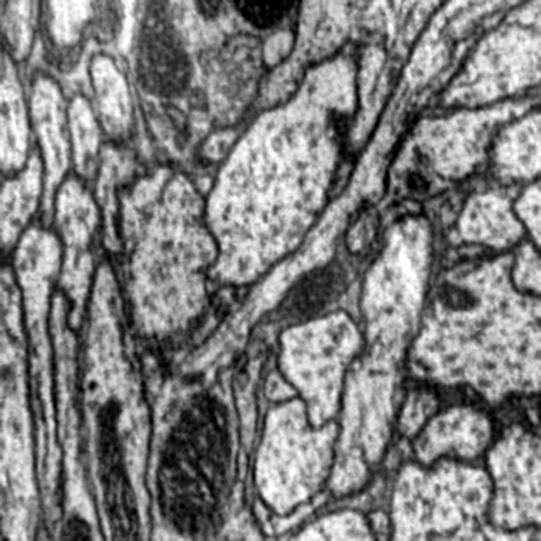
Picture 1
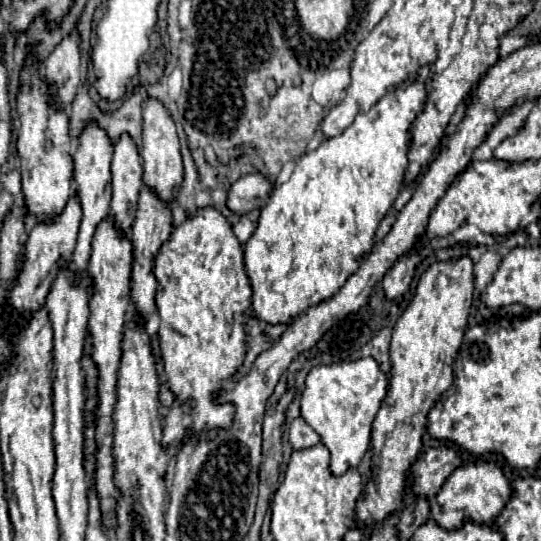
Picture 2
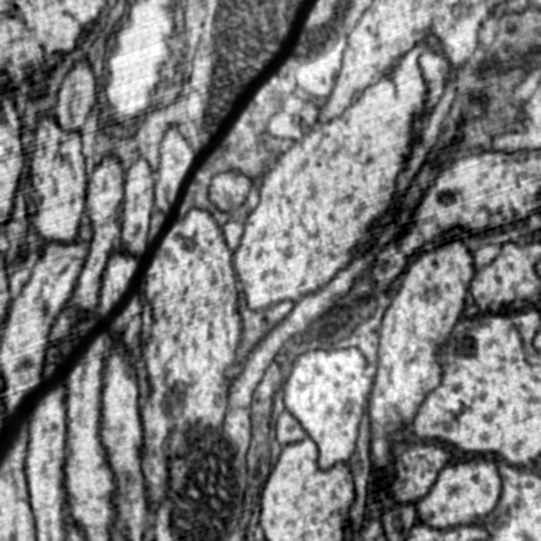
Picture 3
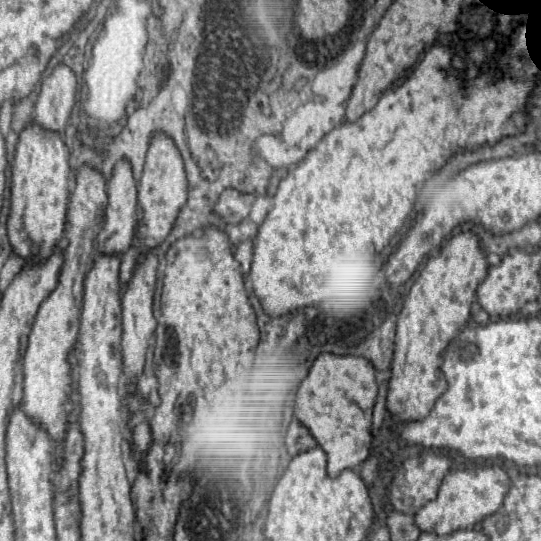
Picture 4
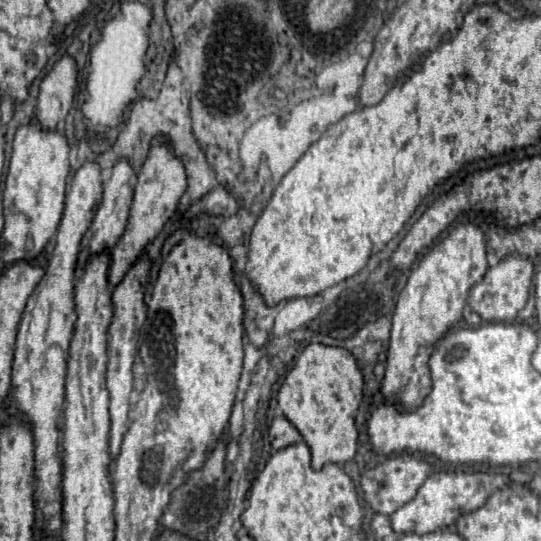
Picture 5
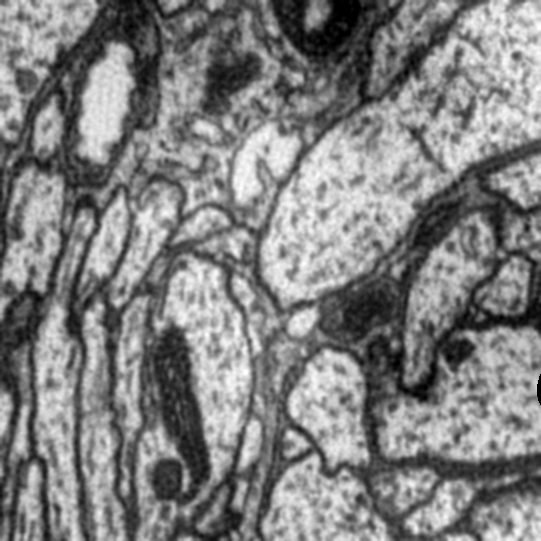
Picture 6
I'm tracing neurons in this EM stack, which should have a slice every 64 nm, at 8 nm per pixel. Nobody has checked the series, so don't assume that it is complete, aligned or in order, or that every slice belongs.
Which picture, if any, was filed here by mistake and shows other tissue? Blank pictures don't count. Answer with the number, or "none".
none

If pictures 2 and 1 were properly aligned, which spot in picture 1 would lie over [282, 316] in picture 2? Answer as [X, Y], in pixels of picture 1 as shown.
[248, 273]

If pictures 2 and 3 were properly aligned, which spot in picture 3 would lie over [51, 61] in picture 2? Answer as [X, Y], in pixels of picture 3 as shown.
[68, 72]

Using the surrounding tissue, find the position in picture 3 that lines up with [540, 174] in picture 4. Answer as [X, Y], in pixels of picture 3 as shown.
[532, 169]

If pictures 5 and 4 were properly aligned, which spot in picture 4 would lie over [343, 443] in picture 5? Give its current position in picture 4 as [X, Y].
[357, 448]

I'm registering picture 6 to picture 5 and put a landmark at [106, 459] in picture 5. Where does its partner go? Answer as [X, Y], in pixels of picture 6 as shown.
[121, 476]

